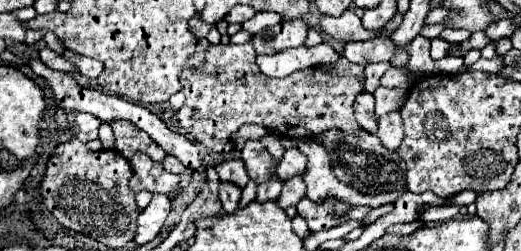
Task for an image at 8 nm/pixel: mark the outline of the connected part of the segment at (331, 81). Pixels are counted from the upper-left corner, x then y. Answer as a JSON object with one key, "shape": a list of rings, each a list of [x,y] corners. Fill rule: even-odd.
{"shape":[[[200,39],[196,51],[186,59],[180,75],[182,93],[186,101],[178,111],[178,121],[198,143],[210,151],[222,151],[230,135],[244,123],[266,125],[274,133],[288,137],[314,137],[332,127],[354,133],[358,123],[354,119],[352,103],[362,93],[364,67],[338,57],[332,65],[298,69],[288,77],[266,77],[256,65],[256,53],[250,43],[210,43]]]}

